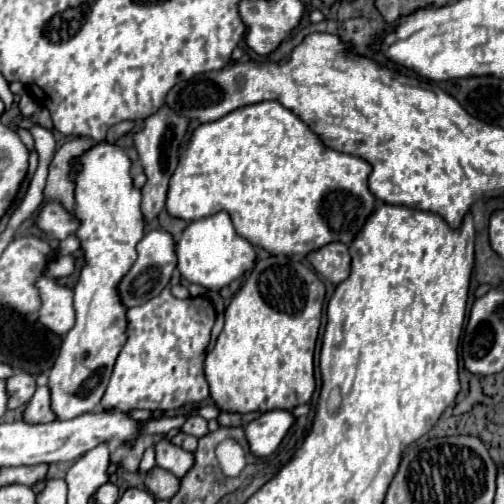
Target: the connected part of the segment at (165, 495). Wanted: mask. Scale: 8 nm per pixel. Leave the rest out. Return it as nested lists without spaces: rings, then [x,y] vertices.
[[[154,467],[146,473],[144,479],[146,489],[154,495],[154,499],[170,499],[178,489],[180,489],[180,481],[176,475],[172,475],[170,471],[164,471],[162,467]]]

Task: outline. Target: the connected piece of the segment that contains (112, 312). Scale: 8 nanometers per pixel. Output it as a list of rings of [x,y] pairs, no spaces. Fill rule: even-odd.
[[[96,143],[88,151],[84,151],[80,157],[70,161],[70,181],[74,183],[74,197],[76,207],[74,215],[80,221],[80,227],[76,229],[76,237],[80,241],[80,249],[84,251],[84,267],[80,271],[80,279],[74,287],[74,311],[76,311],[76,325],[68,331],[64,337],[64,343],[60,347],[60,355],[50,371],[50,391],[52,391],[52,409],[56,411],[58,419],[62,417],[78,417],[82,413],[90,413],[100,405],[100,399],[106,391],[106,385],[110,381],[110,373],[114,367],[114,361],[124,347],[128,339],[128,307],[122,303],[120,295],[120,281],[134,265],[138,253],[136,245],[144,237],[144,219],[140,213],[140,201],[142,193],[134,187],[130,167],[132,161],[126,155],[126,151],[116,143]]]

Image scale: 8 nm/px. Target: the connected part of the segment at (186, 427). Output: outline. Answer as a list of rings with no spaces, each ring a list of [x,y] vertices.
[[[194,415],[194,417],[188,417],[186,423],[180,427],[184,433],[188,435],[194,435],[194,437],[204,437],[208,433],[208,425],[206,425],[206,419]]]

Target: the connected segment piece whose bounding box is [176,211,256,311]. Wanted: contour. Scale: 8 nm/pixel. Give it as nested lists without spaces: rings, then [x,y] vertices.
[[[226,211],[204,217],[200,221],[192,221],[176,243],[176,255],[178,255],[178,269],[182,277],[190,283],[200,283],[208,287],[210,289],[208,297],[214,301],[218,311],[224,309],[224,303],[216,295],[216,289],[230,285],[234,279],[240,279],[256,263],[254,245],[236,233],[232,219]]]

